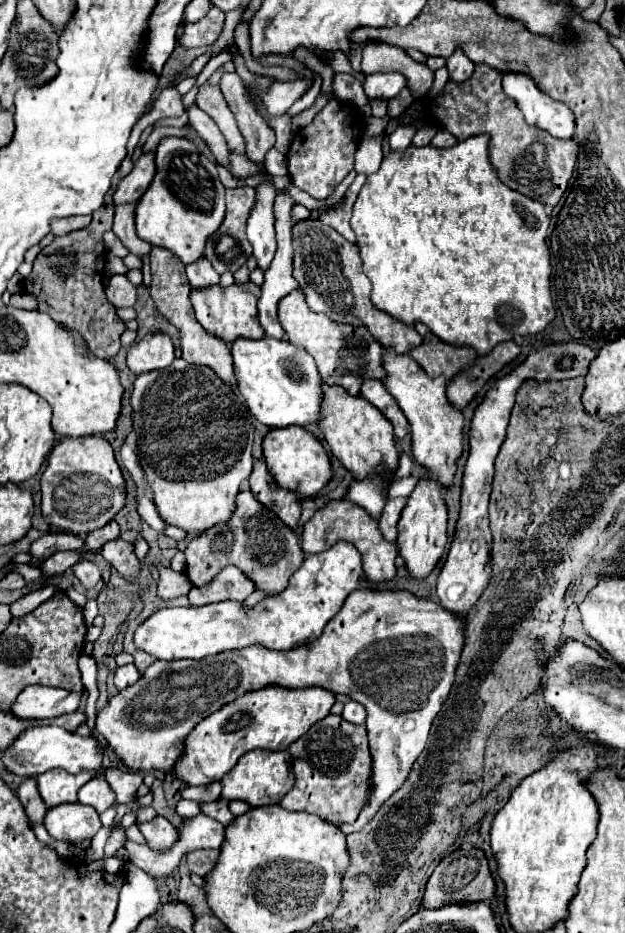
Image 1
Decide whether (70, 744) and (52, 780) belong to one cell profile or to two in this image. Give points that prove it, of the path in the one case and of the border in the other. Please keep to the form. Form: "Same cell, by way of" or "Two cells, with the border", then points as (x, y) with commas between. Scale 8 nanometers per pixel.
Two cells, with the border (37, 776), (58, 768), (72, 774), (86, 770), (98, 771), (102, 763), (101, 746)

